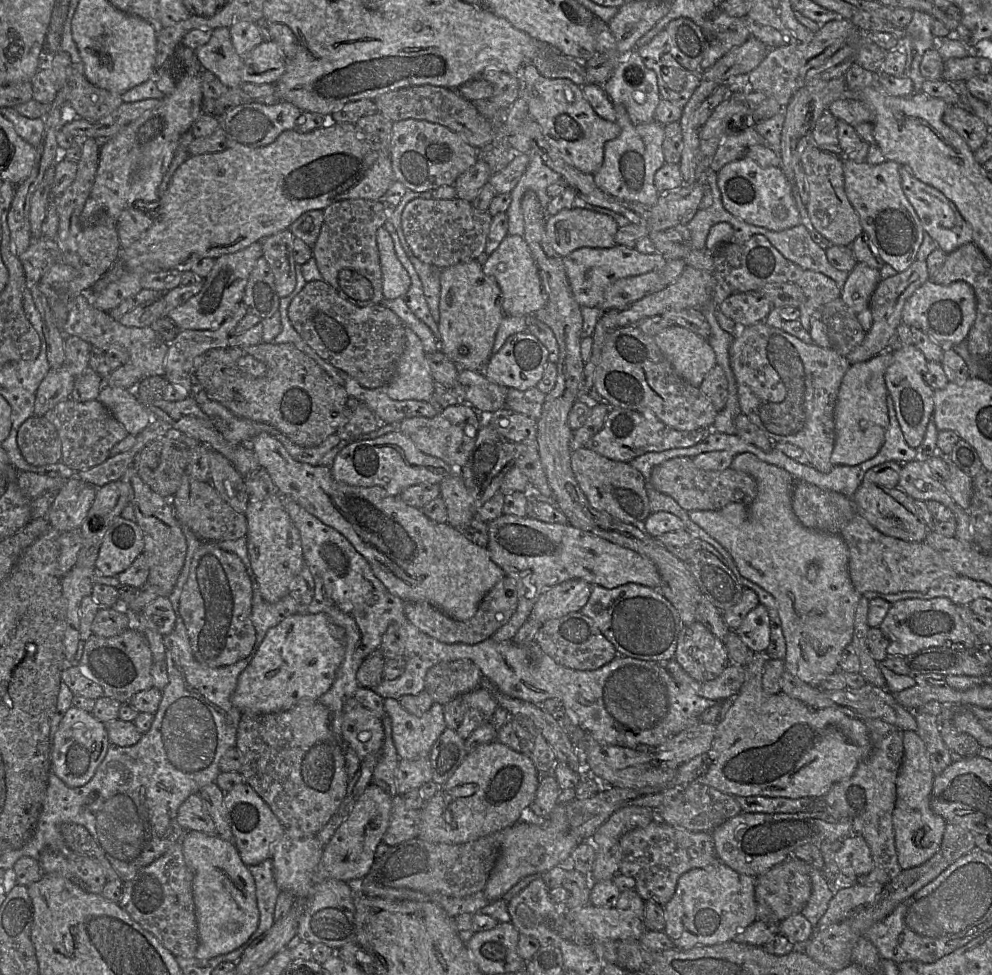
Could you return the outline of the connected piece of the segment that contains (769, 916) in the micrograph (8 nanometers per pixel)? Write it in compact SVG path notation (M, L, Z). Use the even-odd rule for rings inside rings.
M791 857L757 876L755 880L756 919L780 923L792 914L801 913L812 892L811 869L808 863Z

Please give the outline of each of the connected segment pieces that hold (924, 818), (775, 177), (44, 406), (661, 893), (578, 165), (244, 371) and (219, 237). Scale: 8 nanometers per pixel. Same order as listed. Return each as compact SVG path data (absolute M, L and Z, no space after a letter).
M905 731L903 747L904 756L896 780L897 798L892 819L898 863L904 870L925 863L939 850L947 822L930 807L935 774L924 741L917 732Z
M743 157L717 172L717 185L725 209L747 223L773 231L801 224L792 185L780 167L761 167L752 159Z
M65 367L51 368L36 391L34 416L43 417L59 402L72 398L74 380Z
M659 818L645 827L626 832L620 838L619 872L635 879L635 890L644 901L654 901L663 907L673 897L682 874L718 861L710 832L693 832L677 828L660 821Z
M532 63L522 68L520 82L529 115L540 125L546 140L576 169L587 174L597 172L603 164L606 142L621 132L618 123L597 115L585 98L582 87L567 78L545 78Z
M272 341L269 343L262 342L258 345L246 348L228 347L225 349L209 350L195 359L194 375L202 389L205 390L207 396L211 400L219 402L233 414L241 418L246 418L252 421L262 422L273 426L294 443L303 447L312 447L321 444L330 435L336 434L342 427L344 427L348 423L349 419L351 418L351 408L348 405L350 396L348 395L344 386L337 384L311 357L299 350L292 343L279 343L276 341Z
M328 122L326 126L307 133L299 132L296 129L286 130L282 132L273 143L267 146L257 148L233 146L227 147L221 152L190 156L178 167L170 180L167 191L161 196L159 205L153 214L153 224L150 229L131 247L122 253L121 259L127 266L126 272L116 281L112 282L102 292L90 294L92 305L101 311L109 313L111 310L117 308L122 302L130 297L133 297L142 290L141 277L146 273L159 272L173 268L185 268L187 261L193 255L217 259L222 255L238 252L254 242L263 241L265 238L280 231L288 230L290 225L303 213L310 210L323 211L331 204L341 200L379 200L386 193L393 180L394 175L388 151L381 146L380 142L376 138L360 129L356 124L352 123Z

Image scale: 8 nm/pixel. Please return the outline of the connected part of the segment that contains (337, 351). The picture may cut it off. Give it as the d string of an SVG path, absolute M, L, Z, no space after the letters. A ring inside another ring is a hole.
M324 280L306 282L288 307L292 326L325 361L344 371L362 386L377 389L388 384L406 347L406 325L381 305L357 307L343 299Z

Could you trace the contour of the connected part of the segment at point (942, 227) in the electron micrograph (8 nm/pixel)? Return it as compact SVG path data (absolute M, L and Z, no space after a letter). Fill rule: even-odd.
M901 166L899 173L906 198L917 213L924 232L937 242L938 248L948 254L964 244L973 242L970 225L952 201L936 188L917 179L906 167Z

